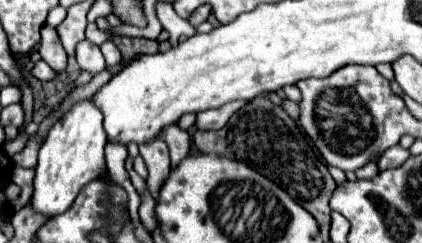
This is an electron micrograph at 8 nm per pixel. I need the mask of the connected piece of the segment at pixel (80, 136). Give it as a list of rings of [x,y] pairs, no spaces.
[[[90,100],[74,104],[72,110],[54,124],[38,152],[38,164],[34,168],[34,192],[30,198],[32,210],[46,216],[46,220],[64,214],[76,200],[80,188],[98,178],[106,168],[104,146],[106,132],[102,126],[102,112],[94,104],[90,104]]]

